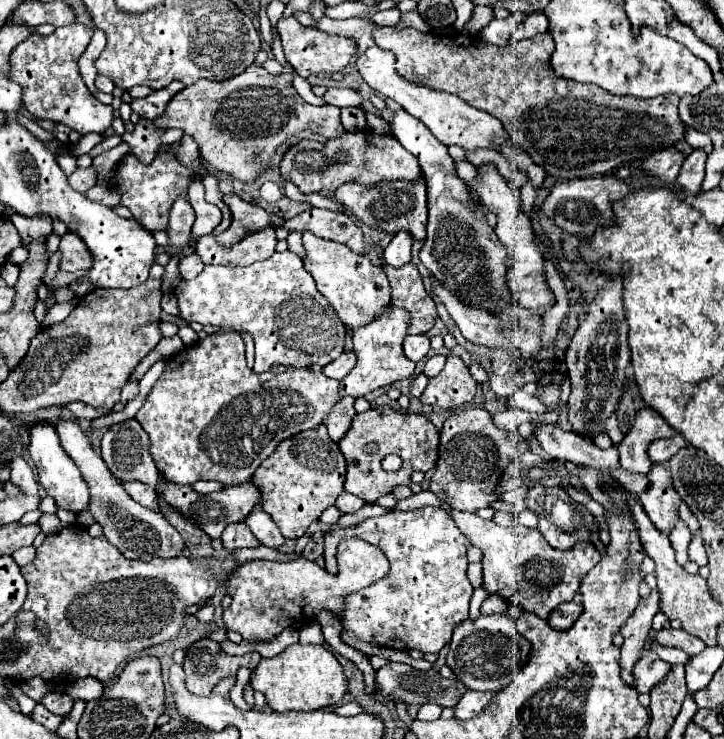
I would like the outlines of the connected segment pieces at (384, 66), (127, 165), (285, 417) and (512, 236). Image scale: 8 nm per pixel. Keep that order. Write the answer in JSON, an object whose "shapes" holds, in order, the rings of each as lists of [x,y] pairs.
{"shapes":[[[[372,46],[362,56],[358,56],[358,70],[370,88],[380,92],[382,96],[396,100],[408,114],[418,118],[442,144],[446,144],[446,146],[456,144],[456,146],[462,146],[464,150],[490,148],[490,150],[500,152],[500,146],[508,140],[508,132],[504,130],[504,126],[498,118],[490,116],[484,110],[476,110],[476,108],[468,106],[464,100],[460,100],[454,94],[436,92],[432,88],[424,88],[420,84],[402,80],[400,76],[396,76],[394,60],[396,60],[396,56],[390,50]]],[[[178,142],[172,144],[170,150],[160,152],[156,156],[156,160],[152,164],[140,164],[140,160],[134,154],[126,154],[122,156],[122,160],[116,164],[110,186],[118,190],[120,194],[120,206],[126,206],[132,216],[150,232],[156,230],[168,230],[168,214],[170,208],[176,200],[176,196],[186,196],[188,194],[188,186],[192,182],[202,182],[204,176],[208,176],[208,170],[204,166],[196,166],[196,168],[188,168],[184,166],[178,158],[176,158],[176,148]]],[[[218,332],[168,358],[166,370],[148,392],[136,420],[146,430],[150,438],[150,454],[168,482],[194,484],[196,480],[216,480],[224,486],[232,486],[246,482],[254,470],[274,454],[282,440],[322,424],[332,406],[340,400],[338,388],[338,380],[326,378],[322,372],[312,372],[310,368],[288,368],[286,372],[260,382],[258,374],[246,366],[240,334]]],[[[482,164],[476,170],[480,170],[480,176],[482,176],[478,186],[480,202],[498,216],[498,226],[494,232],[498,234],[500,242],[510,250],[510,288],[524,308],[544,312],[554,304],[554,294],[548,288],[548,282],[544,276],[542,256],[534,244],[534,232],[532,232],[530,220],[520,210],[520,198],[510,190],[508,182],[500,176],[494,164]]]]}

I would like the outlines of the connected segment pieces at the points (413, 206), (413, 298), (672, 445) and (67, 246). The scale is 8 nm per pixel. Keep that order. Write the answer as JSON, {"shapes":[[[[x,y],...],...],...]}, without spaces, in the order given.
{"shapes":[[[[420,178],[418,182],[392,180],[392,182],[380,182],[380,184],[374,184],[374,186],[362,186],[362,184],[356,184],[356,182],[346,182],[336,190],[334,198],[344,208],[350,208],[352,214],[356,214],[366,226],[372,226],[380,232],[396,234],[398,230],[406,230],[416,240],[424,240],[424,236],[426,236],[428,210],[426,210],[424,178]]],[[[380,258],[380,262],[392,286],[392,304],[410,314],[408,334],[426,334],[434,326],[438,314],[432,296],[424,290],[418,268],[412,262],[402,268],[388,266],[384,258]]],[[[676,434],[674,438],[664,438],[664,440],[656,440],[654,444],[650,444],[650,460],[654,464],[664,464],[668,462],[680,448],[684,448],[688,442],[682,434]]],[[[66,232],[62,236],[60,252],[62,252],[60,270],[84,272],[84,270],[90,270],[92,264],[94,264],[94,258],[92,258],[90,250],[86,248],[84,240],[78,234],[74,234],[74,232]]]]}

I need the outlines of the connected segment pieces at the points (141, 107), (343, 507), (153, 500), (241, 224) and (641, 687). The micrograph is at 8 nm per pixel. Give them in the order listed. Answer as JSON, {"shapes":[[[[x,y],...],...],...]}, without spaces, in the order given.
{"shapes":[[[[172,82],[168,84],[164,90],[158,90],[158,92],[152,92],[150,96],[146,98],[140,98],[140,100],[132,100],[132,112],[136,112],[140,118],[160,118],[160,114],[164,112],[166,104],[172,100],[172,96],[176,92],[180,92],[184,86],[180,82]]],[[[342,492],[342,494],[338,496],[338,500],[336,500],[336,508],[338,508],[342,514],[346,514],[346,512],[356,512],[356,510],[360,510],[364,504],[366,504],[366,502],[364,502],[362,498],[358,498],[358,496],[354,496],[354,494],[348,494],[348,492]]],[[[122,482],[122,484],[124,484],[124,488],[130,492],[130,496],[132,496],[138,504],[142,504],[144,508],[150,508],[150,510],[160,512],[158,494],[156,494],[156,490],[154,490],[152,486],[146,486],[146,484],[140,484],[140,482],[132,482],[132,484]]],[[[224,196],[224,202],[232,210],[232,226],[224,232],[222,238],[216,238],[218,244],[234,246],[236,242],[246,238],[248,234],[258,232],[260,228],[272,226],[272,220],[270,220],[266,210],[262,210],[258,206],[252,206],[252,204],[246,204],[242,200],[232,200],[230,202],[230,196]]],[[[652,650],[648,656],[640,658],[640,662],[634,664],[632,676],[634,676],[634,688],[640,694],[648,694],[654,686],[658,686],[668,672],[672,670],[672,666],[664,660],[660,660],[660,656]]]]}

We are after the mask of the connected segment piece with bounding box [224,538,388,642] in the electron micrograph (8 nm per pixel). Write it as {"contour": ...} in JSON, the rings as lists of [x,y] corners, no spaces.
{"contour":[[[348,538],[338,546],[338,568],[338,574],[330,578],[324,568],[306,558],[298,558],[294,562],[250,560],[236,566],[226,580],[226,592],[232,596],[232,604],[224,610],[226,630],[242,634],[246,642],[268,642],[286,628],[302,630],[316,622],[320,610],[328,610],[340,618],[344,614],[346,596],[388,574],[388,558],[380,548],[360,538]]]}

